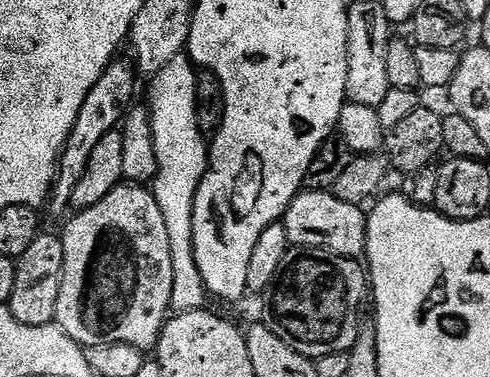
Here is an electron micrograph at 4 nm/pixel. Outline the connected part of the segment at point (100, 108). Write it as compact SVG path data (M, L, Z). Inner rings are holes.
M113 59L112 63L98 78L94 90L86 94L86 102L82 102L82 110L78 110L78 118L68 135L68 141L60 151L60 162L56 165L56 178L52 181L52 191L46 205L47 211L60 216L69 211L74 186L78 186L78 178L82 178L82 170L86 170L86 162L90 162L90 154L106 134L117 131L118 125L123 121L129 108L133 107L136 96L137 73L127 59Z

